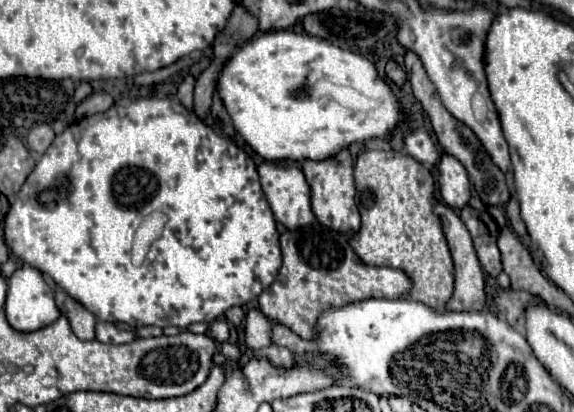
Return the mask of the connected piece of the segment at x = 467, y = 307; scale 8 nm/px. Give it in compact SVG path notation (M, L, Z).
M438 203L434 211L436 211L436 215L442 221L444 235L448 239L450 253L452 253L454 267L456 267L456 273L454 273L454 293L452 293L450 301L446 303L446 311L482 311L484 305L486 305L484 273L482 273L482 267L478 263L478 257L476 257L476 251L474 251L474 245L472 245L472 237L468 235L468 229L460 221L460 217L454 213L454 209L450 209L444 203Z

